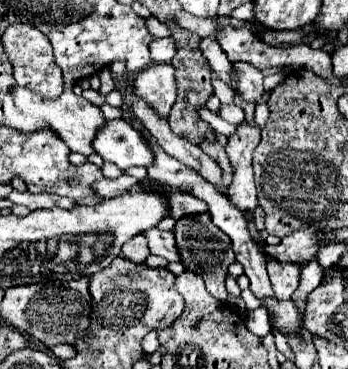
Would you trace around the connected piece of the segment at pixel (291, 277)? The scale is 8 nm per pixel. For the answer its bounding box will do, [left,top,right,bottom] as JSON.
[267,262,299,300]

